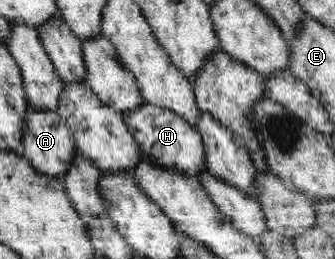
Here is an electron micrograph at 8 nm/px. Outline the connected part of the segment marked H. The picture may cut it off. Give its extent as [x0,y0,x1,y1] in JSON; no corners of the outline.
[124,103,207,176]

